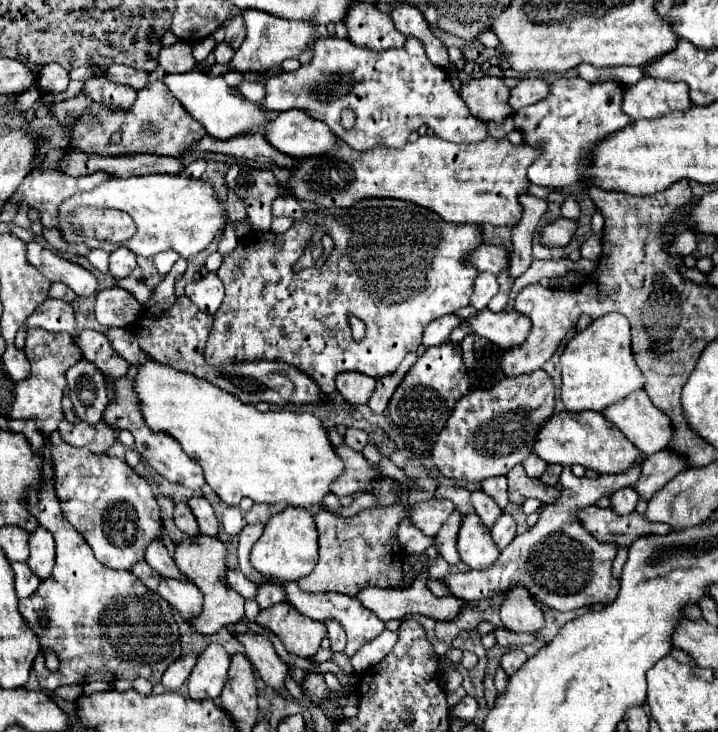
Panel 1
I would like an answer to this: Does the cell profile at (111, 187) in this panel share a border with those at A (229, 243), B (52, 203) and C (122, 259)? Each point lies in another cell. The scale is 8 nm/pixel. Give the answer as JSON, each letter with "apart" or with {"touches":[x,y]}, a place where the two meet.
{"A":{"touches":[222,230]},"B":{"touches":[85,191]},"C":{"touches":[130,250]}}

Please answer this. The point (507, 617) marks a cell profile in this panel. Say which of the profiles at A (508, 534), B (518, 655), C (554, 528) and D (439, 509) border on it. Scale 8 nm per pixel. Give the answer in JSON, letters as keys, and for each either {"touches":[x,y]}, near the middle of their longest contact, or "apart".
{"A":"apart","B":"apart","C":{"touches":[527,592]},"D":"apart"}

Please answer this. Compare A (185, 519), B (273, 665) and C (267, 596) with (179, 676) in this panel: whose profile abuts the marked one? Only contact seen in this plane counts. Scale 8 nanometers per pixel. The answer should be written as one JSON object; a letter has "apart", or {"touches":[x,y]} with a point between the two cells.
{"A":"apart","B":"apart","C":"apart"}

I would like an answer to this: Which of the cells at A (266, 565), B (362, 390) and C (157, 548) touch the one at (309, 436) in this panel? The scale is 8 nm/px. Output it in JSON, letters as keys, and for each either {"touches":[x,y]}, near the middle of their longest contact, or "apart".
{"A":{"touches":[299,506]},"B":"apart","C":"apart"}

